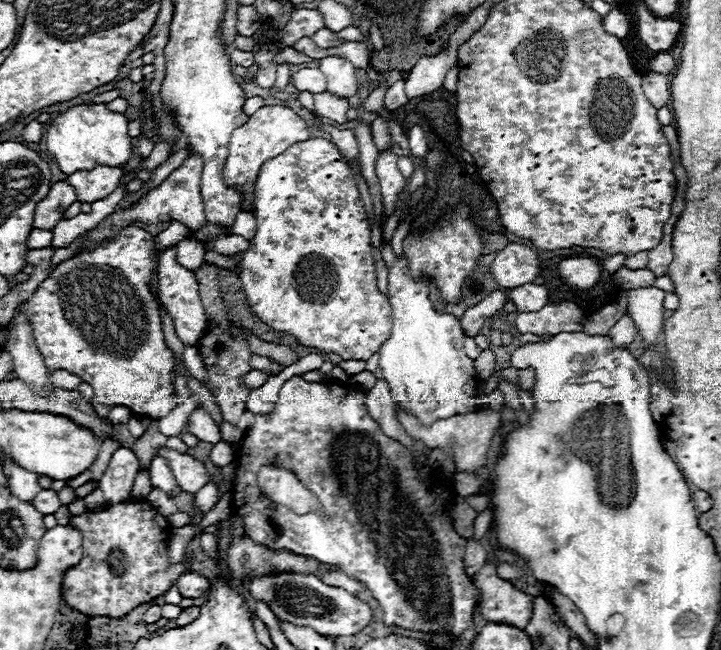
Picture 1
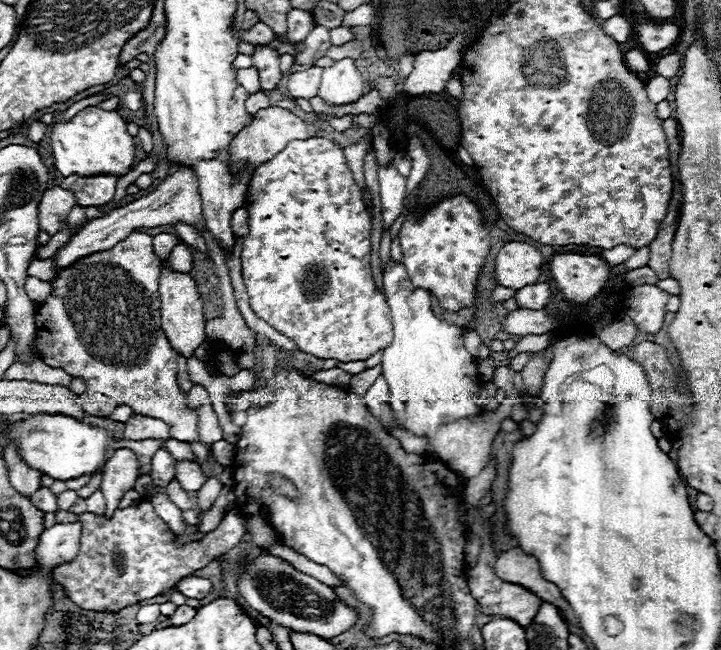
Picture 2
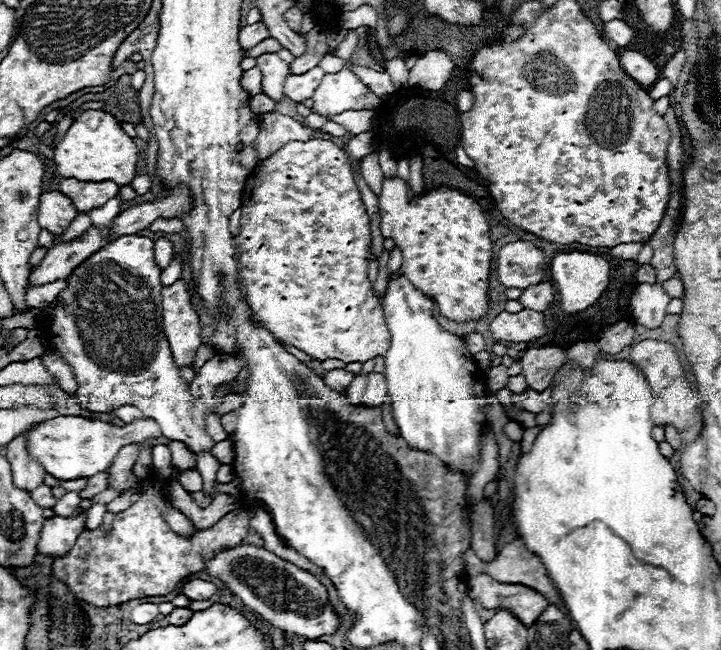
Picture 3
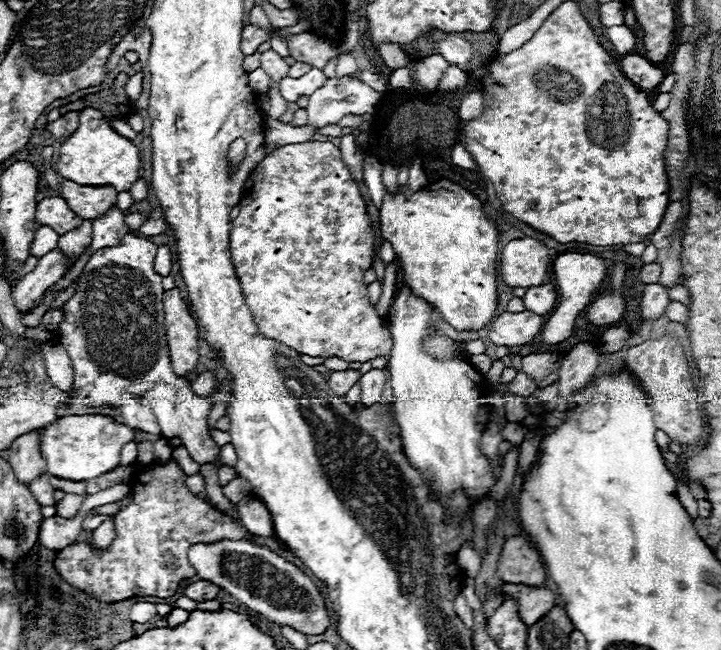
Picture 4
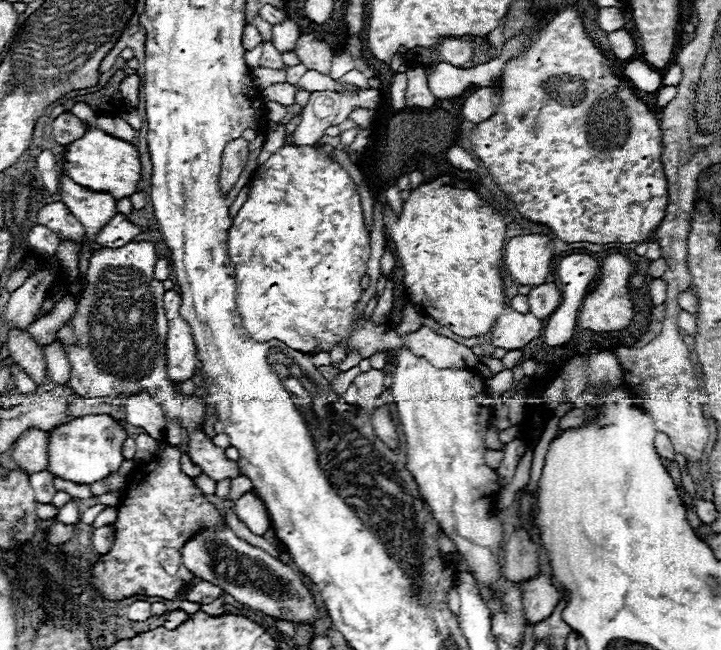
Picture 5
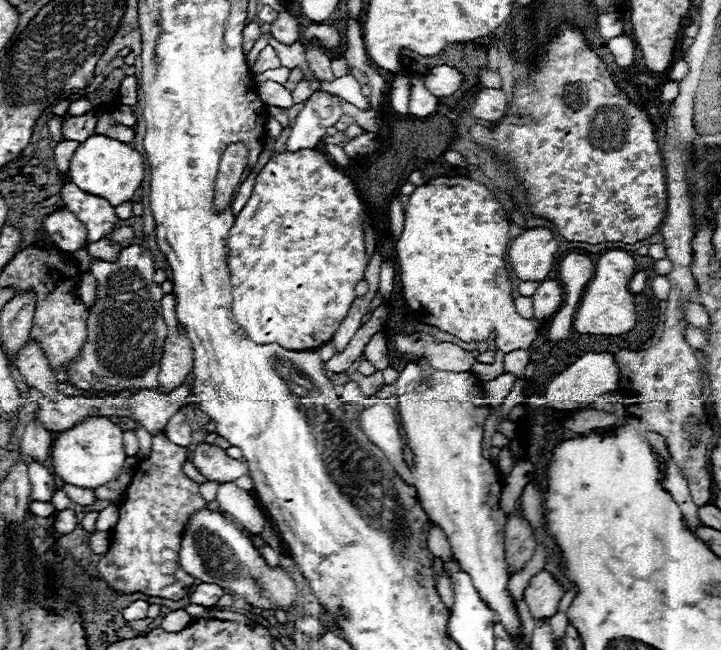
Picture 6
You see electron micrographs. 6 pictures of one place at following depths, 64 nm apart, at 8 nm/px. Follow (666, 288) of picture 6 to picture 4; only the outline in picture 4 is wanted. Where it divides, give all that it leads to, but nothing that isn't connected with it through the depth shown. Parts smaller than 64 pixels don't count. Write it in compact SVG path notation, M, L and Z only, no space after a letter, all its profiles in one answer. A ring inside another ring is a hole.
M658 282L646 284L642 304L640 304L642 318L658 318L668 304L670 304L668 290L662 284L658 284Z

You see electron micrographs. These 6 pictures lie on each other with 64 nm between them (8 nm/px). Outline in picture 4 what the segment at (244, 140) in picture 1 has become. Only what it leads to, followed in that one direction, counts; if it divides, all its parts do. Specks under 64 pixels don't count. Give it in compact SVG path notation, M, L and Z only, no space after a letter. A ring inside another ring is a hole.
M266 116L266 130L264 130L264 144L276 142L278 146L286 146L286 144L300 144L306 142L310 138L306 128L292 128L280 120L274 120L270 116Z

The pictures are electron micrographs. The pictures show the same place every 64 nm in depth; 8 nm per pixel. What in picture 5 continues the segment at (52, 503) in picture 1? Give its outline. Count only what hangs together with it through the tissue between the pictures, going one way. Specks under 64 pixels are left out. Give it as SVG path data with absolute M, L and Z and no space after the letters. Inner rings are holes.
M48 470L32 472L32 474L30 474L30 484L32 484L32 488L34 488L36 502L42 502L42 504L50 504L50 502L52 502L52 496L56 494L54 474L50 474Z

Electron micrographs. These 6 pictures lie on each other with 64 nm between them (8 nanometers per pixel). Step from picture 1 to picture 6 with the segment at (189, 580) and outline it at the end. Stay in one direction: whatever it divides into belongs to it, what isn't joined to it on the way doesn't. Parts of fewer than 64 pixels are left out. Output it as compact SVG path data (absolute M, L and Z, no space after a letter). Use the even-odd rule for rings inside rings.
M202 582L202 584L192 592L190 602L192 602L192 604L200 604L200 606L204 606L204 608L210 608L210 606L214 606L214 604L220 600L220 596L224 596L224 594L226 594L226 590L224 590L222 586Z

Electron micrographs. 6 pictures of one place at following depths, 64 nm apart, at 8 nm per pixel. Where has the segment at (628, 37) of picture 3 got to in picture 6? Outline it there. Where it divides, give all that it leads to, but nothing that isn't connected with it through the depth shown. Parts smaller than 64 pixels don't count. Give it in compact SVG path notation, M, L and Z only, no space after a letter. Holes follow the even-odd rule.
M618 36L614 40L608 42L610 54L614 56L614 62L620 68L630 68L634 64L634 54L636 54L636 46L632 42L632 38L628 36Z

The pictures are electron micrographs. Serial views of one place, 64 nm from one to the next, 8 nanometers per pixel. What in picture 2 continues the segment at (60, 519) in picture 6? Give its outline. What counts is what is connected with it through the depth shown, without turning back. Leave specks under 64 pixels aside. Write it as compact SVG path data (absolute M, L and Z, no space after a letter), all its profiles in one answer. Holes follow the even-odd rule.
M66 490L62 494L58 494L58 510L68 510L70 506L74 506L74 502L78 500L74 490Z

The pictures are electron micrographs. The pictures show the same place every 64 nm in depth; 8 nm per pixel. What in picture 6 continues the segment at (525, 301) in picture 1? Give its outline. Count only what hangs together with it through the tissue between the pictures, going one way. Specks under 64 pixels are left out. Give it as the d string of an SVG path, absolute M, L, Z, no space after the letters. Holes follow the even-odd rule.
M544 280L536 294L532 296L534 302L534 316L538 320L544 320L548 316L552 316L554 312L558 312L558 308L564 302L564 288L558 280Z

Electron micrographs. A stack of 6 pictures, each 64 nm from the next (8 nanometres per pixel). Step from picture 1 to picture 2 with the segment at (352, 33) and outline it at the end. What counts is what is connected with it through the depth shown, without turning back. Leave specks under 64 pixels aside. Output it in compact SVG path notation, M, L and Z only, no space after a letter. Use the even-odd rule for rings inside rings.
M340 26L340 28L330 30L330 44L332 44L332 46L342 46L342 44L346 44L346 42L350 42L350 40L354 40L354 34L352 34L350 28Z

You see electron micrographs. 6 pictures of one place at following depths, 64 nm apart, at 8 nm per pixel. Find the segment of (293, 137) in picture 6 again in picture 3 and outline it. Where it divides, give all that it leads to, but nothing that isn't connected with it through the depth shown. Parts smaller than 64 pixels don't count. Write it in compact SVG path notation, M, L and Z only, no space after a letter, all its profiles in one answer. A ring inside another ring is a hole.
M350 70L326 74L312 96L312 112L336 116L346 110L374 110L380 98Z

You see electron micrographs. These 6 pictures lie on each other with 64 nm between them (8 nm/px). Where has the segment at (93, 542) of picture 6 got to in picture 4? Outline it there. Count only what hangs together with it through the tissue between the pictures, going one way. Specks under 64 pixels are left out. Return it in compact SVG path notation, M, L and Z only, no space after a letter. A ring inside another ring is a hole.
M112 520L102 522L102 526L98 526L98 528L92 532L94 546L100 548L100 550L106 550L106 548L112 544L114 536L116 536L116 532L114 532L114 522L112 522Z

